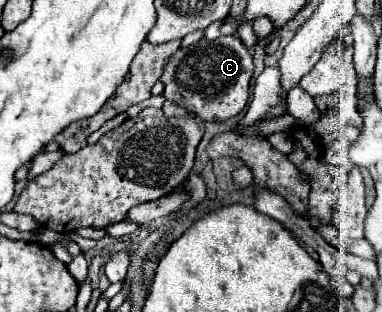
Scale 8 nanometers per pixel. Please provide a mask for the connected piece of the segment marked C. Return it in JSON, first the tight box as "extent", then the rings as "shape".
{"extent":[160,36,252,122],"shape":[[[224,36],[214,42],[200,40],[192,46],[178,48],[168,58],[160,82],[164,84],[166,100],[182,106],[204,122],[224,122],[240,114],[246,106],[252,72],[252,52],[238,36]]]}

